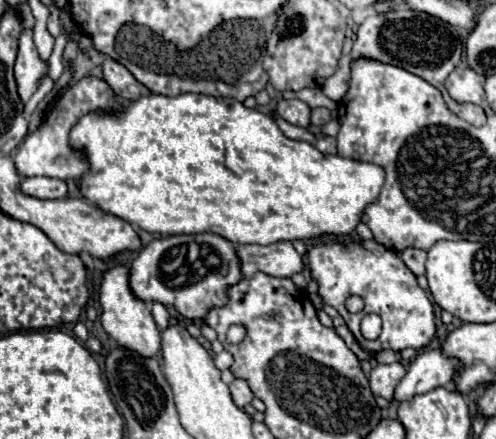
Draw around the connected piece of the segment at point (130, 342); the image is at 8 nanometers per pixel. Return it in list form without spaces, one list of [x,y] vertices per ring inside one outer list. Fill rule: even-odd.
[[[116,266],[104,274],[102,288],[100,288],[100,304],[102,304],[102,316],[100,316],[102,328],[120,348],[132,350],[132,352],[140,354],[142,358],[160,360],[160,346],[162,346],[160,330],[156,328],[150,308],[142,300],[136,300],[136,296],[132,296],[132,290],[128,286],[128,268],[126,266]]]

